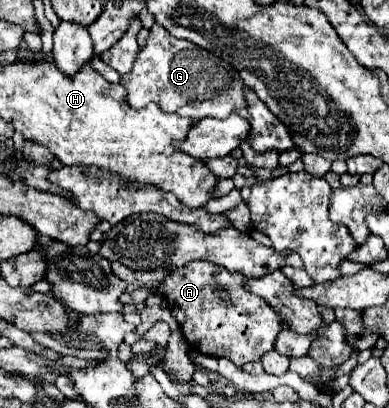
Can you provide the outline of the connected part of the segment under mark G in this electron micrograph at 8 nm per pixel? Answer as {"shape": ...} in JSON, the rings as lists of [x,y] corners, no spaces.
{"shape":[[[159,24],[149,30],[147,46],[137,54],[131,72],[121,76],[121,84],[127,88],[127,102],[135,110],[155,102],[165,112],[177,112],[179,116],[197,120],[205,116],[223,118],[233,110],[247,108],[243,96],[245,84],[233,66],[193,42],[171,36]]]}

